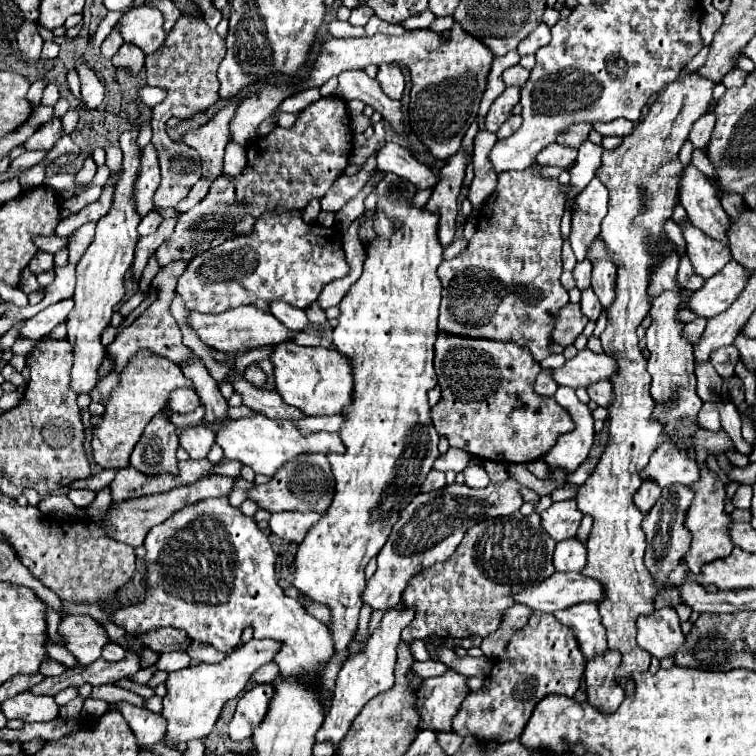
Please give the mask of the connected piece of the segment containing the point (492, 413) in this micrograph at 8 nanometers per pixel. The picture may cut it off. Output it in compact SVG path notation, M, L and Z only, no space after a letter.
M439 333L435 343L435 371L441 385L441 401L431 407L431 419L439 435L449 439L451 447L469 451L475 457L499 463L527 463L541 459L563 433L575 429L573 417L553 399L533 391L539 363L517 343L499 343L491 339L469 339L461 335Z

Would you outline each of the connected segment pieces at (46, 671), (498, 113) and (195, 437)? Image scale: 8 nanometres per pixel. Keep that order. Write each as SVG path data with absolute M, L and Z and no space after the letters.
M53 659L43 661L40 669L40 673L43 673L46 677L59 676L62 673L65 673L65 671L67 671L67 667Z
M507 87L491 105L487 117L485 117L485 125L487 131L495 133L509 117L513 107L519 103L519 87Z
M203 423L193 425L193 427L185 427L179 437L179 445L191 455L191 459L207 457L213 443L215 443L215 431L211 431Z

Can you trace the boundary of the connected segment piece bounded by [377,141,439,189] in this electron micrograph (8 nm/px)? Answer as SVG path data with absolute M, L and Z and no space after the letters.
M387 141L379 153L377 153L377 169L381 171L391 171L407 181L411 181L417 189L433 187L439 179L425 167L421 165L405 147Z

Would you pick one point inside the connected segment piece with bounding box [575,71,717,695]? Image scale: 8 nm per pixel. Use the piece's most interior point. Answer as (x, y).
(648, 157)

